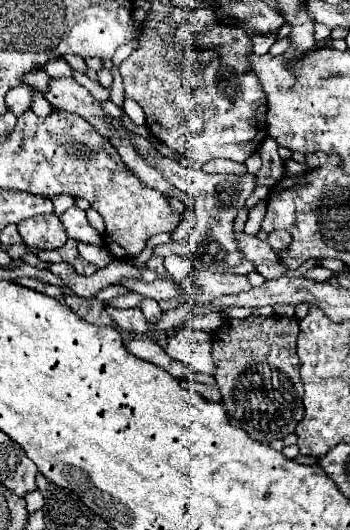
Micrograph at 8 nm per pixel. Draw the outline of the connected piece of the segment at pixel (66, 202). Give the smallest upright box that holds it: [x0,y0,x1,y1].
[51,194,75,216]

